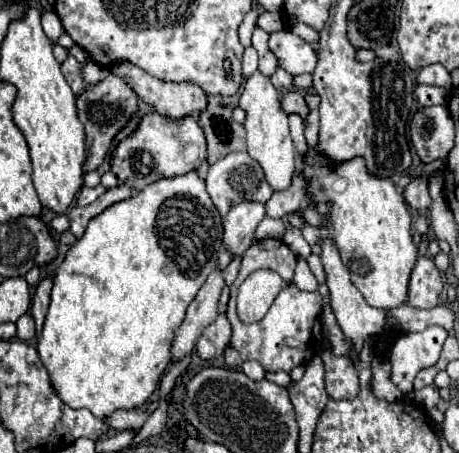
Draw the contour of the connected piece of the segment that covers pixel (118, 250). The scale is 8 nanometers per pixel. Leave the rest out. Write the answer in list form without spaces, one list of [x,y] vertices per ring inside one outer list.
[[[189,172],[183,176],[175,176],[175,178],[161,178],[149,186],[145,186],[137,196],[117,202],[113,206],[109,206],[105,212],[101,212],[99,216],[95,216],[85,234],[71,246],[71,250],[67,252],[63,264],[59,266],[55,278],[53,278],[53,292],[51,292],[51,304],[49,304],[49,312],[43,324],[43,332],[41,332],[41,340],[37,346],[39,358],[43,362],[43,366],[49,372],[49,380],[51,380],[51,388],[55,390],[55,394],[59,396],[59,400],[63,400],[67,406],[71,406],[73,410],[79,408],[87,408],[91,410],[93,416],[105,420],[109,418],[115,410],[135,410],[139,406],[143,406],[149,396],[159,388],[159,380],[165,374],[167,366],[171,364],[173,356],[171,356],[171,344],[175,338],[175,328],[179,328],[179,324],[185,318],[185,310],[191,304],[191,300],[197,296],[199,288],[203,286],[203,282],[207,280],[207,276],[211,274],[211,270],[217,264],[217,252],[221,248],[221,238],[223,238],[223,224],[221,224],[221,216],[215,210],[207,190],[205,190],[205,182],[197,176],[197,172]]]

